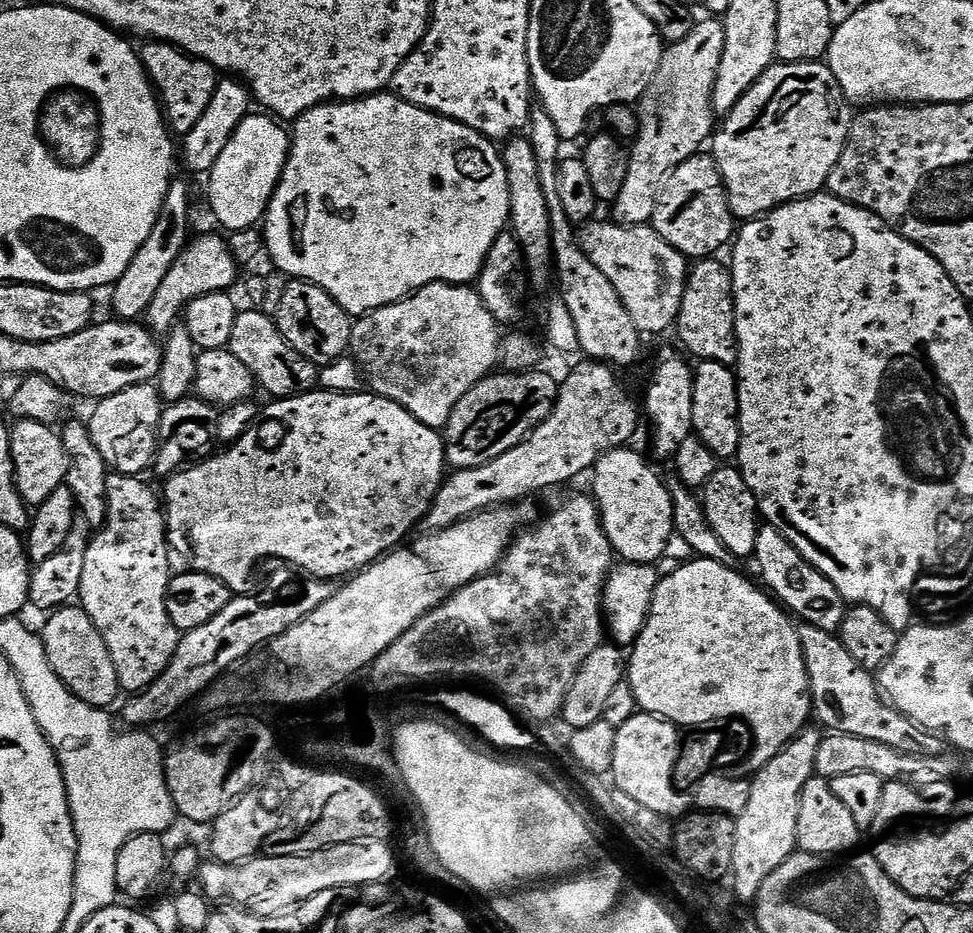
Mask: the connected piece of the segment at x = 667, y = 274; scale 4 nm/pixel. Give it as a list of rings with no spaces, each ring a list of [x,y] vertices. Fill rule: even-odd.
[[[589,222],[579,229],[580,248],[606,274],[606,282],[614,286],[630,322],[645,337],[656,336],[673,327],[682,306],[682,294],[690,271],[689,257],[683,256],[666,238],[662,238],[651,228],[643,224],[626,228],[615,222],[596,224]]]

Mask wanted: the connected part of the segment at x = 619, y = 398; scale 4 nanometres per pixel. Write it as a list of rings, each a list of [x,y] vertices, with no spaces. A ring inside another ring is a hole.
[[[583,362],[572,373],[569,374],[565,380],[559,381],[560,393],[556,399],[556,405],[551,414],[543,420],[541,424],[537,426],[531,434],[526,437],[522,443],[518,446],[514,446],[510,450],[506,450],[506,454],[498,454],[498,458],[494,458],[494,462],[486,462],[486,466],[474,466],[473,468],[461,468],[453,471],[451,475],[445,479],[444,483],[440,485],[440,488],[436,492],[436,497],[432,500],[432,505],[428,507],[428,514],[424,517],[422,524],[425,529],[428,530],[439,530],[442,528],[449,528],[454,526],[459,520],[464,520],[468,516],[475,516],[477,512],[487,512],[489,508],[495,508],[497,506],[512,506],[517,502],[516,500],[524,500],[527,496],[532,496],[535,492],[544,492],[547,488],[556,488],[559,484],[568,484],[575,476],[580,476],[584,471],[587,473],[589,470],[595,469],[596,464],[607,452],[612,452],[615,448],[625,447],[629,443],[628,439],[636,432],[636,427],[639,426],[640,420],[642,424],[642,412],[634,401],[628,397],[628,392],[624,389],[624,384],[619,380],[617,373],[613,371],[609,365],[598,364],[595,362]]]

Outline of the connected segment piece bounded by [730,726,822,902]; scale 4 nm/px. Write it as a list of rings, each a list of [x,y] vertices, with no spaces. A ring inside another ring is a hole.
[[[812,727],[793,738],[781,752],[770,758],[770,762],[755,769],[751,777],[750,803],[740,816],[735,817],[730,881],[740,900],[755,901],[762,882],[766,882],[766,878],[770,878],[770,874],[774,874],[774,870],[797,851],[798,802],[802,798],[802,786],[806,786],[816,771],[818,746],[822,739],[821,729]]]

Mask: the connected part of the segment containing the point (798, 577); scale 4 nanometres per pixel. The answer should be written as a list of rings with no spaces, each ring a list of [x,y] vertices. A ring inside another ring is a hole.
[[[761,526],[758,530],[754,546],[754,563],[760,567],[760,576],[764,579],[763,587],[800,624],[809,624],[818,630],[833,634],[839,633],[846,611],[846,601],[842,594],[838,594],[830,578],[826,578],[814,566],[810,566],[810,562],[806,562],[806,558],[802,558],[802,554],[794,550],[792,543],[777,528]]]

